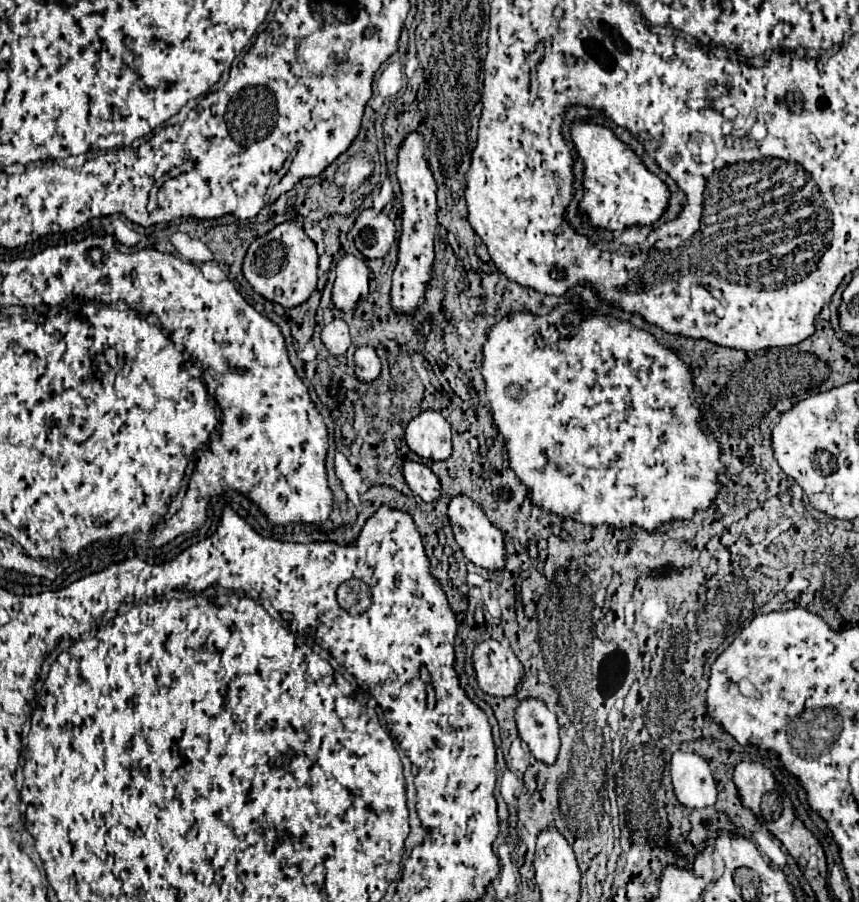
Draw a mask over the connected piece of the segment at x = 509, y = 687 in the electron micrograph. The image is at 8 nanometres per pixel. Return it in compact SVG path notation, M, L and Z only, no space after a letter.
M497 640L481 642L473 652L473 666L481 690L489 696L515 696L523 680L523 666L509 646Z

